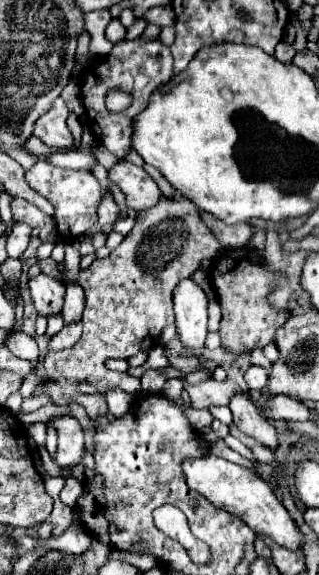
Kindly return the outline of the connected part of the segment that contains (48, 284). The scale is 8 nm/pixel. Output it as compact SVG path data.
M39 274L35 278L29 278L29 290L31 290L33 304L41 316L51 316L51 314L61 312L65 284L57 282L51 276Z

